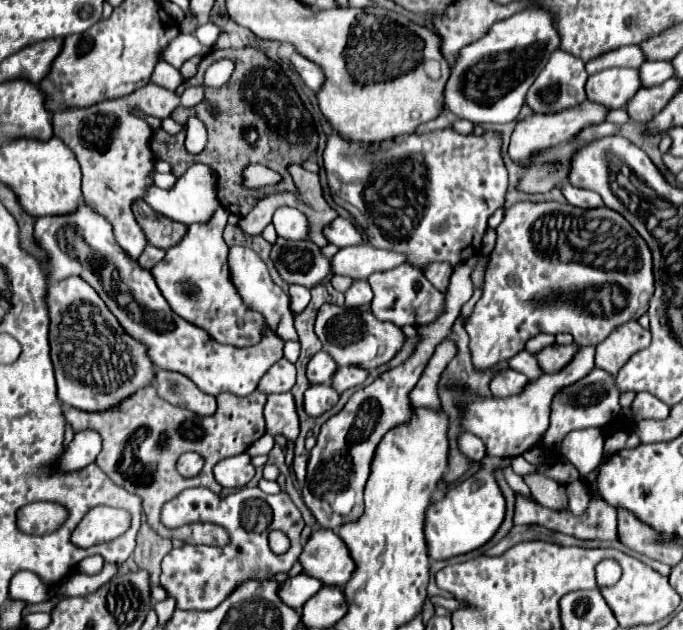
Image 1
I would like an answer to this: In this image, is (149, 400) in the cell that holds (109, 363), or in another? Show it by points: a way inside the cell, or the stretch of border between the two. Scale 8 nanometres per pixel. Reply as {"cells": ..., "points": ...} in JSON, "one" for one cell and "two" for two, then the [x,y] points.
{"cells":"two","points":[[63,405],[73,406],[86,412],[108,411],[108,408],[115,407],[115,405],[127,399],[134,392],[140,391],[140,388],[154,384]]}

